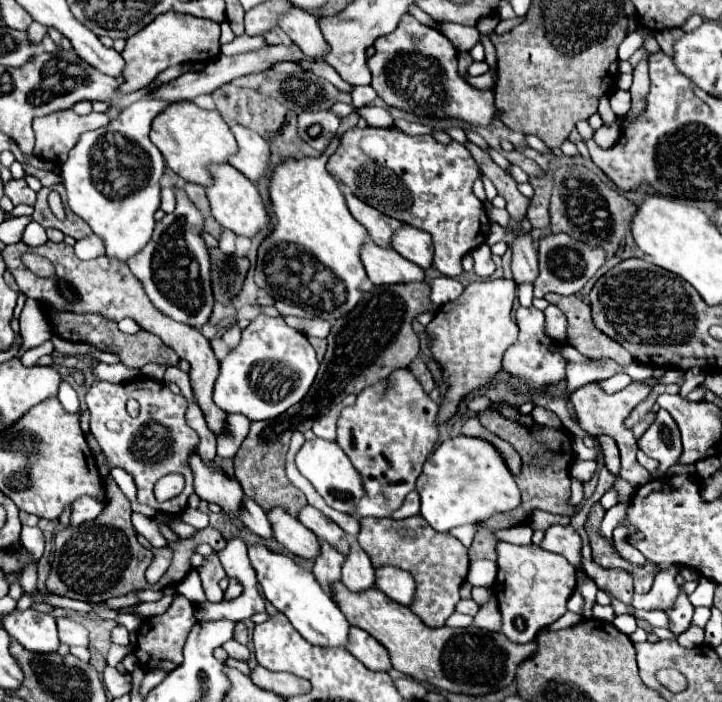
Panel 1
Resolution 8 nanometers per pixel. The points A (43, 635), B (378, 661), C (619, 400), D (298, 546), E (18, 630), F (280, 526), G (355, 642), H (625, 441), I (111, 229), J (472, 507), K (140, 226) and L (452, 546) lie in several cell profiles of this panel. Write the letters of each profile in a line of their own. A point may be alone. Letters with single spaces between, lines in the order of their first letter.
A E
B G
C H
D F
I K
J
L

